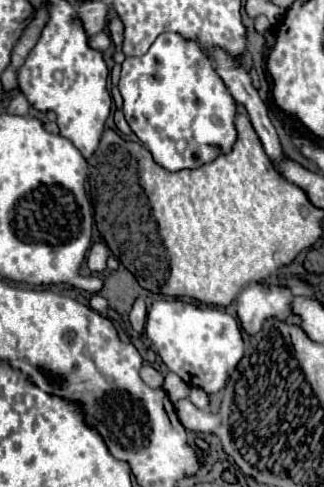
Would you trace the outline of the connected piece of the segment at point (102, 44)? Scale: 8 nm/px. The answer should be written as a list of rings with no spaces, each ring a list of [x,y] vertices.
[[[104,31],[104,33],[96,33],[96,37],[90,37],[88,39],[88,45],[92,45],[92,49],[106,51],[112,45],[112,41],[106,37],[106,31]]]

